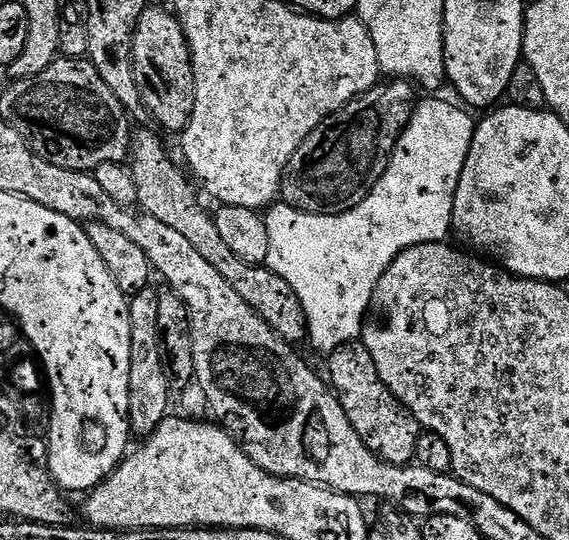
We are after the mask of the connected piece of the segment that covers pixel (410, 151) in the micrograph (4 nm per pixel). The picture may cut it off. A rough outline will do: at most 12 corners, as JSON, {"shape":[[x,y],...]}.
{"shape":[[416,104],[333,215],[266,210],[266,266],[322,355],[362,338],[401,251],[448,240],[477,124]]}

